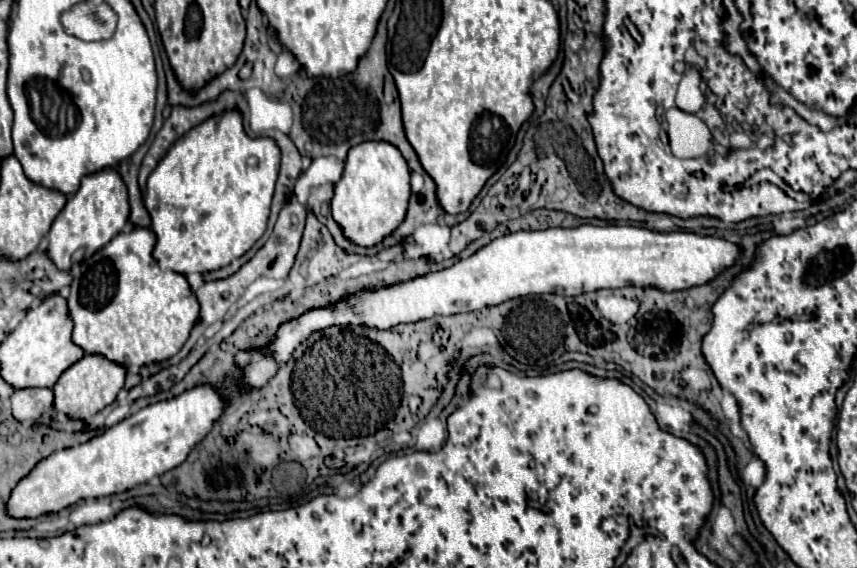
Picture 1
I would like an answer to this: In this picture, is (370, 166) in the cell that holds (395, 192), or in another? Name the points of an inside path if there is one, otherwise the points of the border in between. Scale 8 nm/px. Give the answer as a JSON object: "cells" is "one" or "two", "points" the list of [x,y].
{"cells":"one","points":[[385,176]]}

